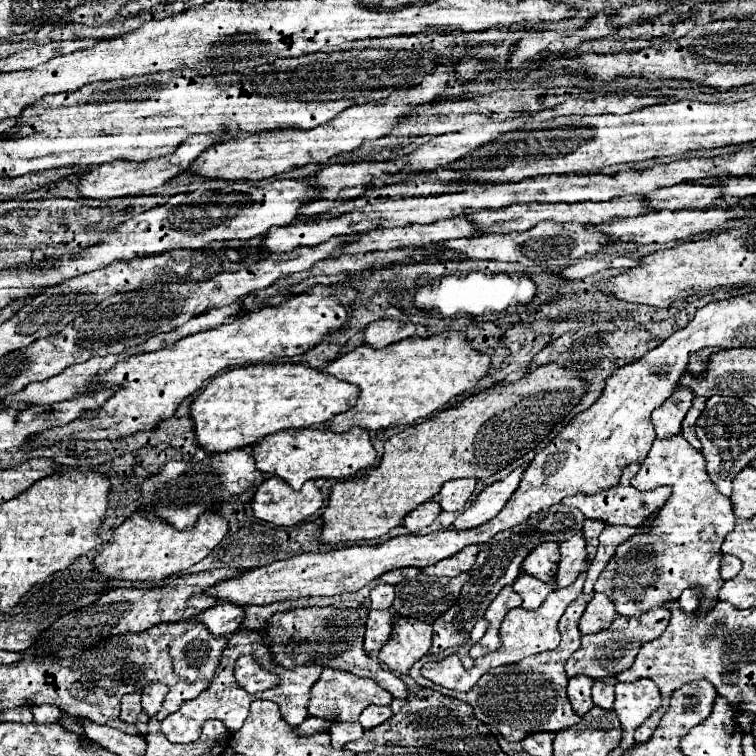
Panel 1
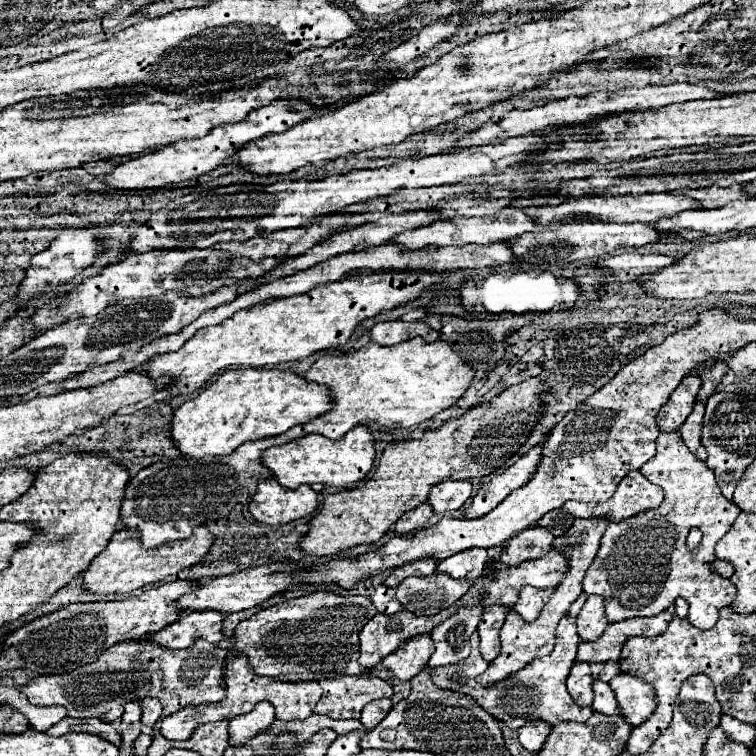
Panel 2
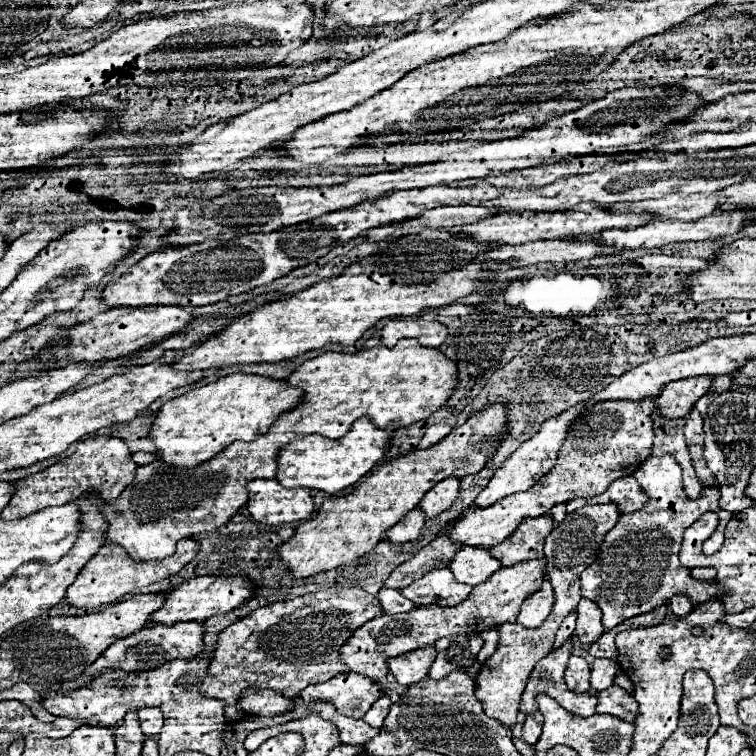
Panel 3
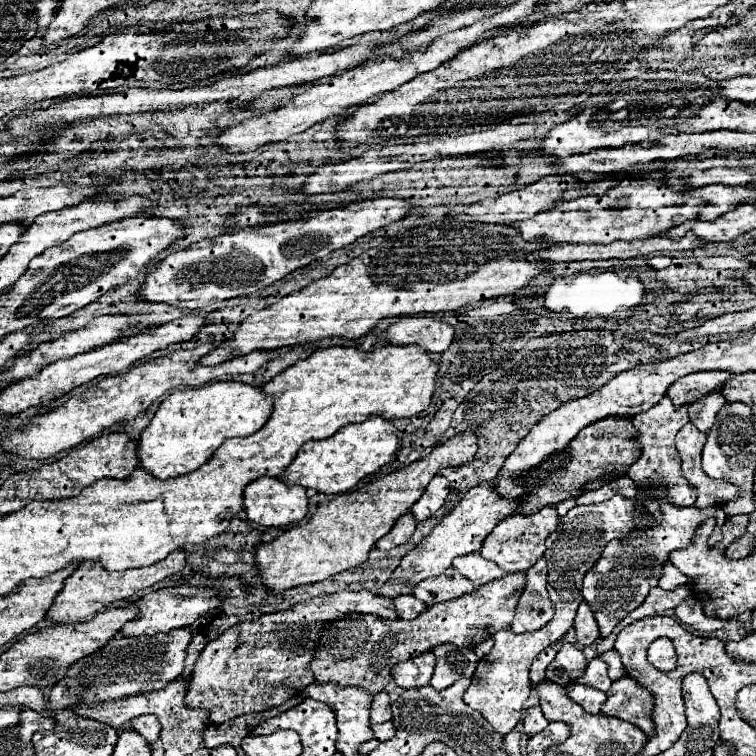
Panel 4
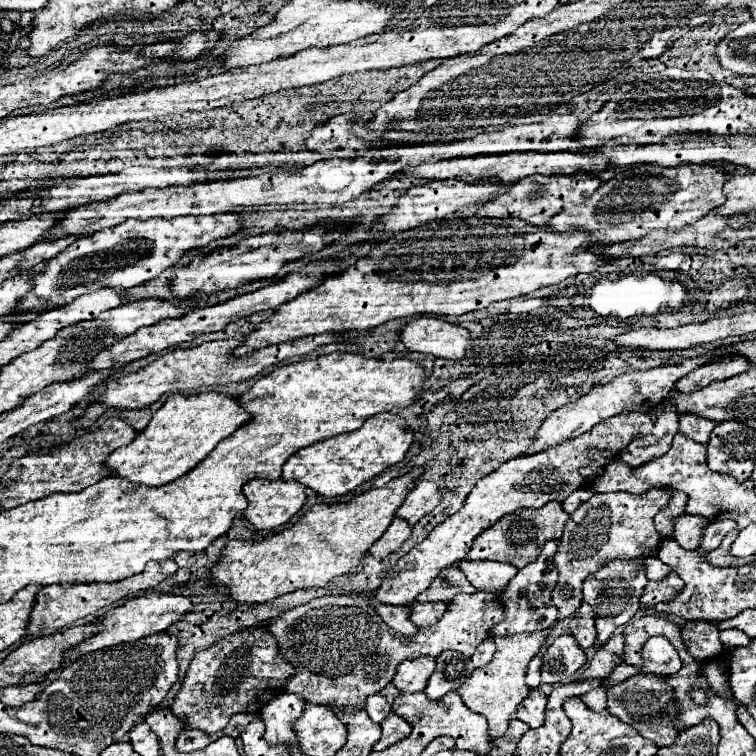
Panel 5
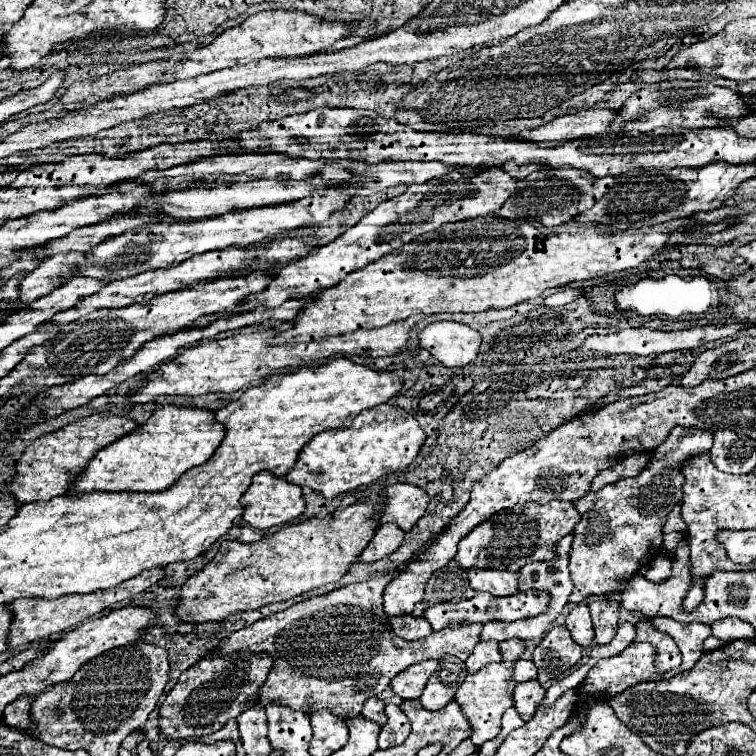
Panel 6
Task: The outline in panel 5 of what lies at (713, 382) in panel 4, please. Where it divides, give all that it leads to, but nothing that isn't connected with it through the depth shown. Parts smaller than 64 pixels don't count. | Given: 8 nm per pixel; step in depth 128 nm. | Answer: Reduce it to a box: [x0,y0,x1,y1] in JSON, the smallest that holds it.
[674,356,750,394]

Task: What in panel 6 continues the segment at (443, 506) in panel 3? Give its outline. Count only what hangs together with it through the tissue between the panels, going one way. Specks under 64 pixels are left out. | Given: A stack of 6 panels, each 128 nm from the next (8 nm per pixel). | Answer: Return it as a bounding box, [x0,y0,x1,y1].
[380,484,428,532]

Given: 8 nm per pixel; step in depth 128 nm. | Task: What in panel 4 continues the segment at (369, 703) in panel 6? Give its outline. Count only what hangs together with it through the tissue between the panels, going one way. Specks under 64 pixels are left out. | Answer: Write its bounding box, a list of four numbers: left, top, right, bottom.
[370,692,392,724]

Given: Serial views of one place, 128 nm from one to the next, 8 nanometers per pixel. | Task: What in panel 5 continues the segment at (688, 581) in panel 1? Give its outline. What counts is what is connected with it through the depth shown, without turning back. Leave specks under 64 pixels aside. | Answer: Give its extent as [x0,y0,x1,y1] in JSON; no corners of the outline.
[584,514,710,642]

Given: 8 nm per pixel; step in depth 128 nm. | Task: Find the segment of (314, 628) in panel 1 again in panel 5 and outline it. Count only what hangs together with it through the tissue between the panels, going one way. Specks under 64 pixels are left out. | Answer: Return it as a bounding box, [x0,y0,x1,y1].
[170,596,418,732]

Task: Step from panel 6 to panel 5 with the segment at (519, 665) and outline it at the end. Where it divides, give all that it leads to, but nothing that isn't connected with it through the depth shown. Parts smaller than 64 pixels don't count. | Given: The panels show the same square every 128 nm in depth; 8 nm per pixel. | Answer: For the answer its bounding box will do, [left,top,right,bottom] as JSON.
[526,656,542,688]

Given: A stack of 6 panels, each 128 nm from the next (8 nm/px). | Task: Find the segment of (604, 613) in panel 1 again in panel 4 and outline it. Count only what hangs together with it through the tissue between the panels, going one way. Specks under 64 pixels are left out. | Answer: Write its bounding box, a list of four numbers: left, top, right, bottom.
[574,602,600,646]

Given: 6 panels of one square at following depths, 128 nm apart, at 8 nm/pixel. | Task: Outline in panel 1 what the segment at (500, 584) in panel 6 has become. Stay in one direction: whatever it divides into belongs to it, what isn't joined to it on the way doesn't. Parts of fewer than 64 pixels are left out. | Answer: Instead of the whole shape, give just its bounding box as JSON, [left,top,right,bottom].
[422,546,478,576]

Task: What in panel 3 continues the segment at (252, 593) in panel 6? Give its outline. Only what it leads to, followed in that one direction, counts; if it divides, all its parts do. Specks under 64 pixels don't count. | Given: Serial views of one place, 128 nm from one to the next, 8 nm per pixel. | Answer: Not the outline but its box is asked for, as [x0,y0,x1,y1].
[278,402,508,578]

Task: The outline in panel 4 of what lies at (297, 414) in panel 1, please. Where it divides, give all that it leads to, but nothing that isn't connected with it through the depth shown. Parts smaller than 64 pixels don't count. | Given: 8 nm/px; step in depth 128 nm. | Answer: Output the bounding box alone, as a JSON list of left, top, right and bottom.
[138,380,274,480]

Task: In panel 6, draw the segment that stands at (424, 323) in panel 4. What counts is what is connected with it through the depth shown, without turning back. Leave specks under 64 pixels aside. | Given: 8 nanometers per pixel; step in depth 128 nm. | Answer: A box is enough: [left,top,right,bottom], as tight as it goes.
[418,322,480,368]

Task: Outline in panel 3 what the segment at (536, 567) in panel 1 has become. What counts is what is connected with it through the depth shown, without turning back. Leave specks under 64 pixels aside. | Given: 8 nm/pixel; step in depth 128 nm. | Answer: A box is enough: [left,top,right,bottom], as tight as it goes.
[490,516,554,566]

